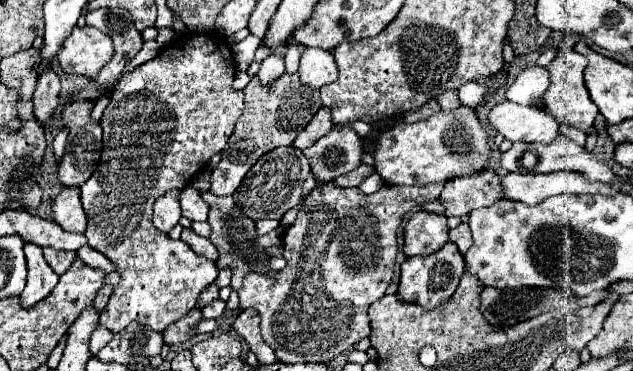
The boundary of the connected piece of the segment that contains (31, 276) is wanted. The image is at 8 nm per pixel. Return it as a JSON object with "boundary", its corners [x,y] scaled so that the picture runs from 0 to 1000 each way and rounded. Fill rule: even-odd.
{"boundary":[[[41,658],[38,685],[44,701],[44,760],[32,792],[32,825],[51,830],[82,787],[82,776],[92,765],[92,739],[70,701],[63,663]]]}

